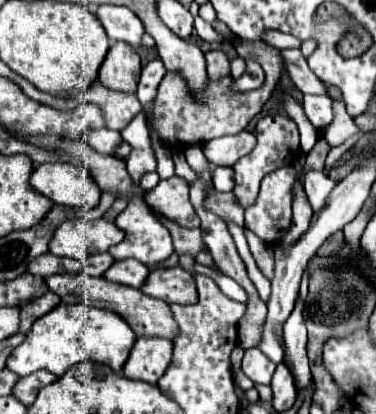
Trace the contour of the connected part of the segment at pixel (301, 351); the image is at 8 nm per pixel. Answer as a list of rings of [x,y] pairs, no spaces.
[[[297,299],[291,317],[283,325],[283,343],[285,343],[285,365],[295,375],[295,383],[299,389],[307,387],[313,379],[307,361],[307,329],[303,323],[303,303]]]

